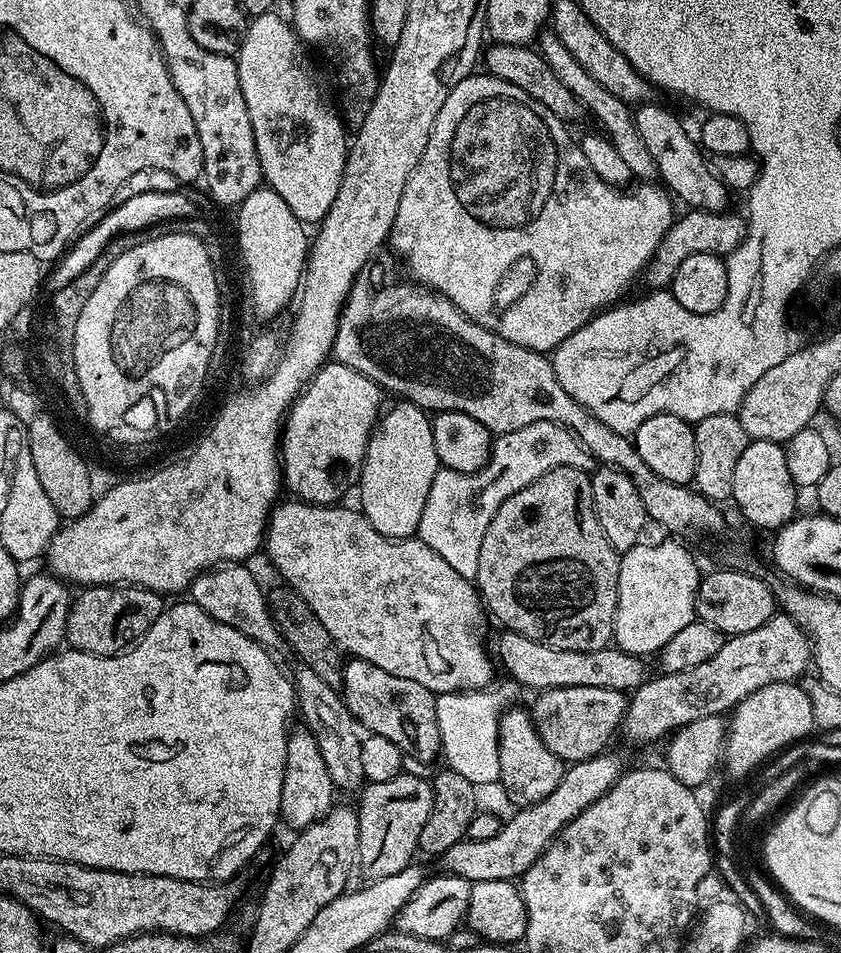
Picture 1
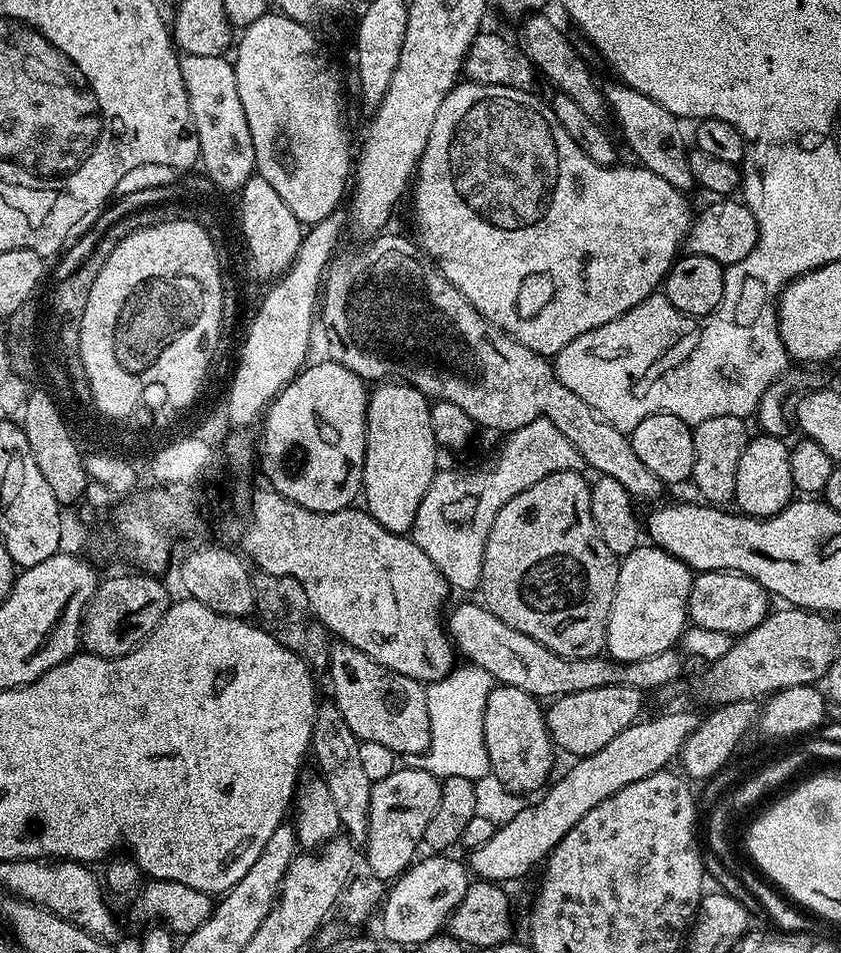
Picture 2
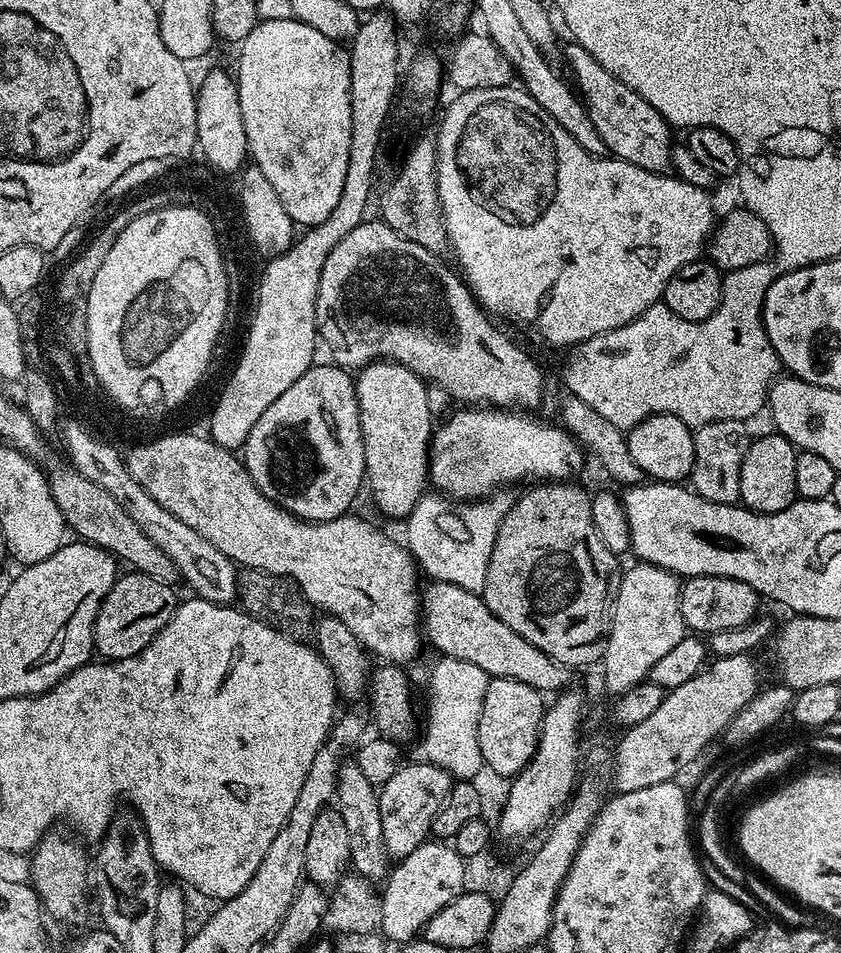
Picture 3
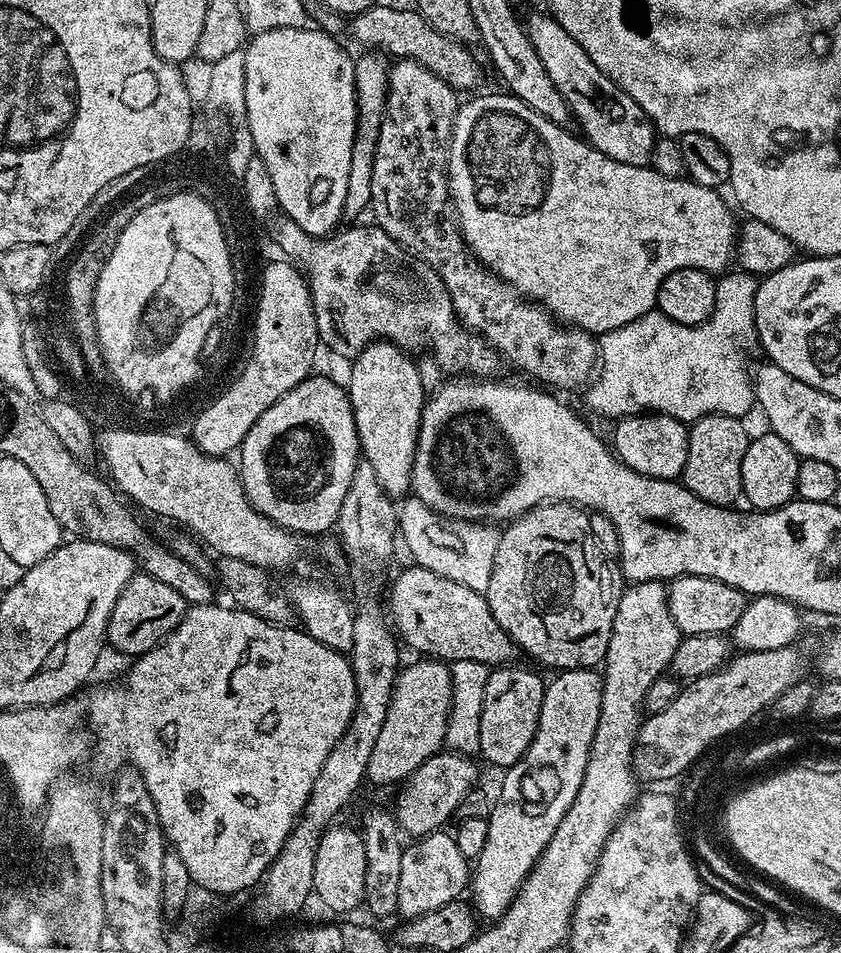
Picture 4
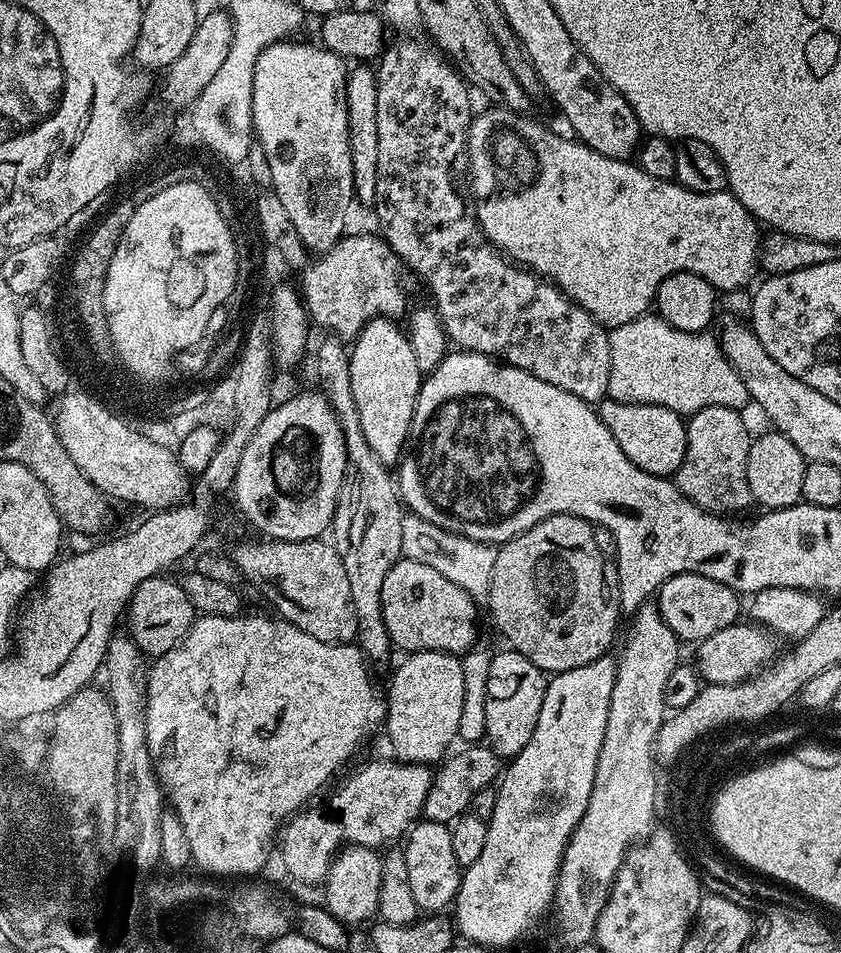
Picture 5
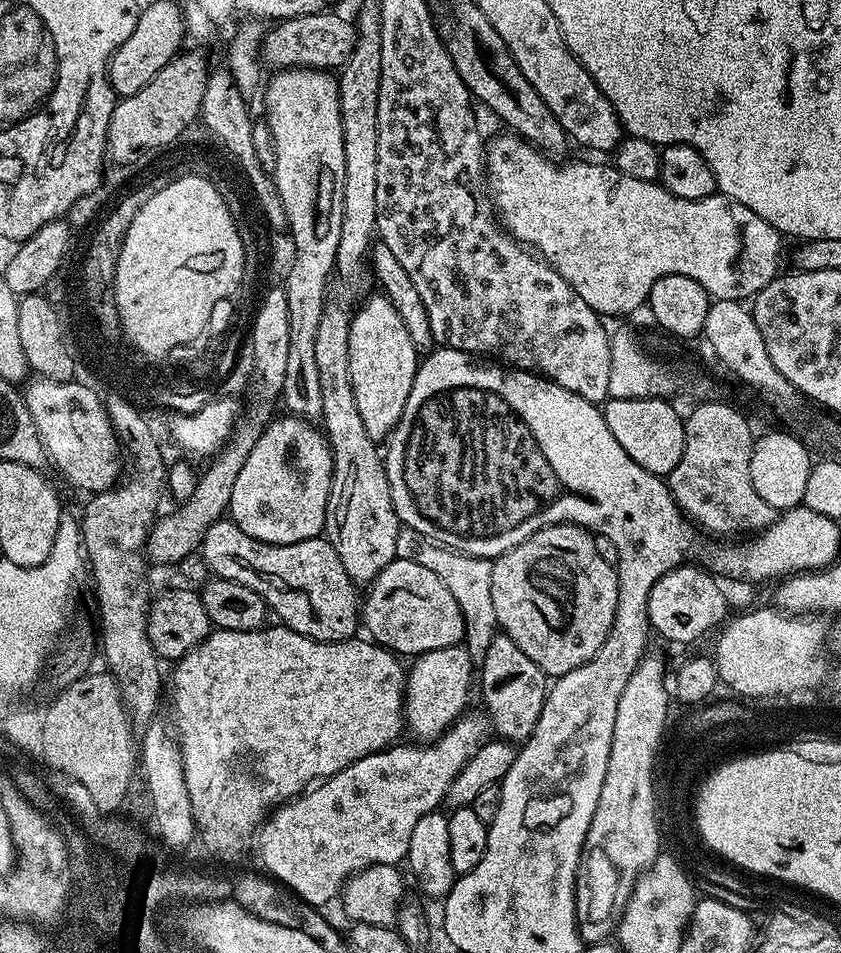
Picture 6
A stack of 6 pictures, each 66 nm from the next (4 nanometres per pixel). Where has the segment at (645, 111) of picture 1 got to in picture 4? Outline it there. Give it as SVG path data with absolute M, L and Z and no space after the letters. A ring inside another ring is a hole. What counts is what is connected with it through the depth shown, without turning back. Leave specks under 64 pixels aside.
M547 11L532 12L526 16L526 31L534 50L538 50L538 58L542 58L542 66L546 66L546 74L550 74L550 82L558 86L562 98L572 111L572 119L578 125L583 139L593 144L598 151L606 154L606 158L614 158L614 162L626 162L626 166L645 166L651 161L655 150L658 133L652 119L621 90L610 77L562 30L559 22Z

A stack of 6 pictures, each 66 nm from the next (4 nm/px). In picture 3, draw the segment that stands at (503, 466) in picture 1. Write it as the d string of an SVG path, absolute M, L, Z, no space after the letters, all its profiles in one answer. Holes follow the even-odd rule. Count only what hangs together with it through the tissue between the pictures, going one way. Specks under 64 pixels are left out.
M497 491L482 500L453 500L443 494L425 494L420 497L414 510L406 518L406 525L408 524L406 547L416 559L425 577L432 576L428 578L435 578L441 584L453 584L462 586L462 590L483 593L486 570L490 566L490 554L498 538L498 526L512 508L513 497L507 496L504 492L507 491Z

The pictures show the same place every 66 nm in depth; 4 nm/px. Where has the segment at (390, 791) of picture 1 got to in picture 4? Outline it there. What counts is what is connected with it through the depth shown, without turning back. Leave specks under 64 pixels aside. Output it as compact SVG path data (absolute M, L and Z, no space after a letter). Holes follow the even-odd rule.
M441 750L430 756L424 764L417 764L412 773L403 781L400 801L394 810L395 821L401 833L409 832L412 838L429 836L432 832L441 831L444 823L455 812L461 811L466 794L471 792L478 780L477 761L473 757L451 750Z

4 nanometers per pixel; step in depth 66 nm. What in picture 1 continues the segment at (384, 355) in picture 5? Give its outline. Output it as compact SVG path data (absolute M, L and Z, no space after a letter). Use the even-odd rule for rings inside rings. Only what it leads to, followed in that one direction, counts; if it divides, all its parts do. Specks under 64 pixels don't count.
M400 398L395 402L393 408L383 409L368 439L358 481L358 508L378 534L391 540L407 540L419 533L430 482L434 482L434 474L442 465L435 453L429 413L411 400Z

